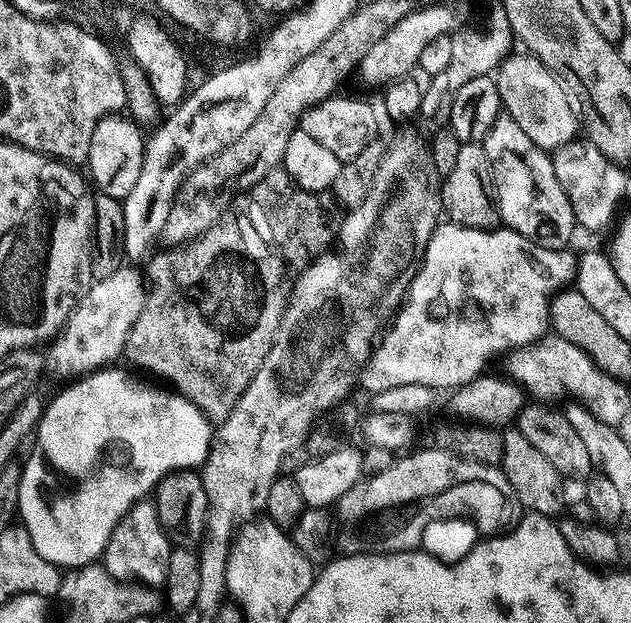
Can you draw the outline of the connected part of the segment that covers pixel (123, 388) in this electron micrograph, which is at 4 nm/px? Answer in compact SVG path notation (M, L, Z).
M105 368L97 370L96 373L85 374L79 380L73 381L66 390L62 391L52 403L48 402L43 407L43 414L34 429L36 443L32 446L32 455L28 463L23 463L20 471L20 491L18 492L19 521L30 532L30 540L34 540L34 548L38 548L38 556L50 560L55 566L61 568L75 568L95 563L103 555L107 548L107 542L115 526L123 520L136 502L147 499L155 491L157 484L165 474L173 470L190 470L200 468L207 459L208 450L211 448L214 426L208 421L206 415L197 406L190 404L183 396L168 388L159 385L147 386L135 378L135 373L127 374L124 370L116 368Z

